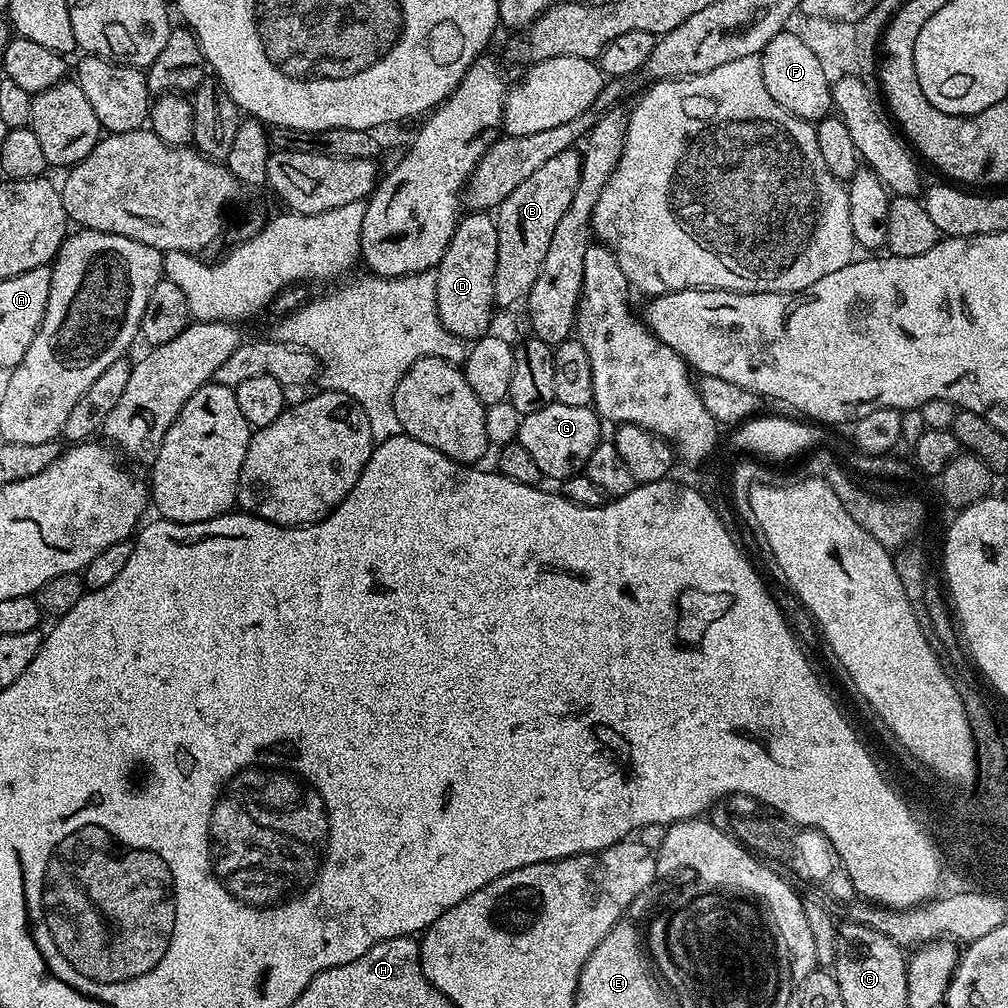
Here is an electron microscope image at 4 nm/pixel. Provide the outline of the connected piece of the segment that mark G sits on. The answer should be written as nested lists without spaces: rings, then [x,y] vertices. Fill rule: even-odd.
[[[558,403],[547,404],[542,410],[527,413],[520,422],[518,443],[526,446],[530,458],[534,458],[541,477],[548,476],[559,482],[567,476],[577,475],[602,442],[600,436],[602,421],[589,406],[562,406]]]

